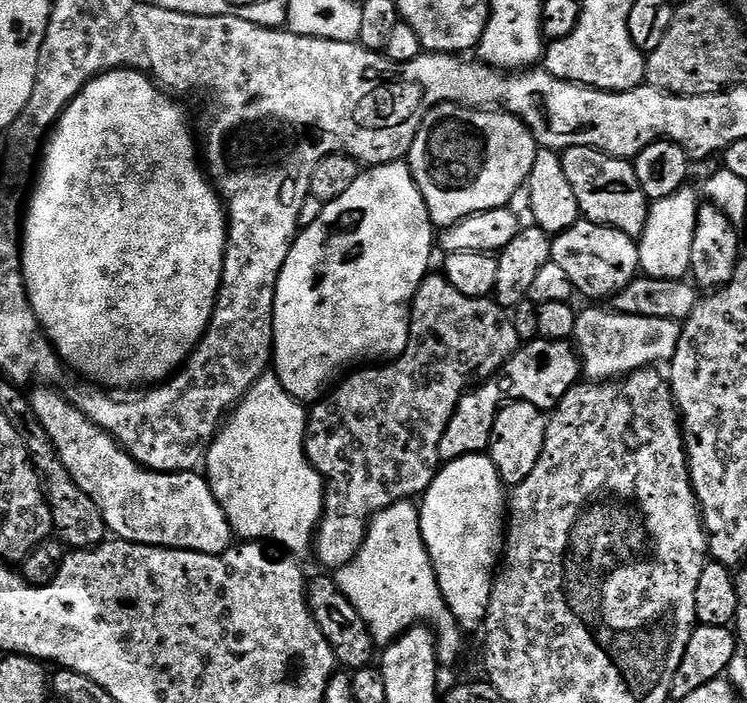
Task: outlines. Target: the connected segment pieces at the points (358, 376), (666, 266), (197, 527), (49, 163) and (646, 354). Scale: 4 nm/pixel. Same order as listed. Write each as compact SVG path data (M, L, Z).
M429 274L420 284L420 289L416 291L416 297L412 299L410 338L404 353L397 356L394 362L385 363L383 366L364 366L345 375L335 390L329 391L323 399L311 405L308 412L308 428L304 432L304 453L307 454L308 461L314 465L324 480L324 519L316 527L314 553L316 552L317 558L326 567L332 568L328 570L338 570L355 558L368 533L368 522L376 513L381 512L383 508L394 506L399 500L412 500L428 491L437 472L442 467L442 461L438 454L442 434L446 434L446 426L450 422L461 396L473 386L495 376L497 370L516 353L521 344L522 342L512 325L511 315L501 308L495 299L479 300L478 298L470 298L466 294L458 294L458 290L454 290L454 286L450 286L450 282L443 274Z
M692 186L679 188L670 198L651 201L646 218L646 230L638 238L640 272L650 278L683 280L692 271L690 250L694 246L698 199Z
M56 386L33 387L32 409L46 434L50 434L62 466L70 470L70 478L102 510L102 518L115 539L211 556L221 556L233 547L230 522L199 471L155 472L143 468L109 432L90 422L60 390Z
M114 68L111 72L101 72L99 76L93 76L91 82L68 103L68 108L60 116L60 119L57 120L55 128L52 129L46 143L43 145L42 159L38 164L38 175L35 177L34 187L31 189L31 192L33 191L32 201L29 204L27 201L26 215L22 220L24 285L28 291L28 297L32 303L34 314L38 318L41 328L44 330L44 335L48 337L49 342L56 349L61 361L71 371L73 368L80 375L80 378L105 390L136 390L141 386L163 384L165 380L175 376L183 368L184 363L192 357L192 351L196 349L198 342L206 334L206 330L210 326L210 318L214 314L214 306L218 302L220 283L222 282L222 270L224 269L224 255L226 254L226 246L228 245L228 214L224 206L224 201L220 199L219 191L214 187L207 171L205 171L201 161L198 159L198 144L197 141L196 144L192 141L192 132L188 129L188 120L184 117L183 110L171 99L175 100L167 91L161 90L151 76L146 76L143 72L135 72L132 68Z
M592 306L585 312L581 311L576 317L574 326L574 347L580 358L583 375L592 382L612 382L623 378L629 372L637 372L640 368L660 366L660 363L671 361L672 355L678 350L678 338L681 325L666 318L642 318L618 314L604 306Z

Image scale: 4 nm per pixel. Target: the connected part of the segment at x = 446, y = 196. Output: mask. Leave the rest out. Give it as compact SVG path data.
M440 104L426 114L412 143L412 149L407 154L406 163L426 202L426 210L433 225L443 230L470 214L511 205L516 191L519 188L521 191L527 185L530 166L534 166L537 151L538 145L531 130L509 112L463 108L459 104Z

